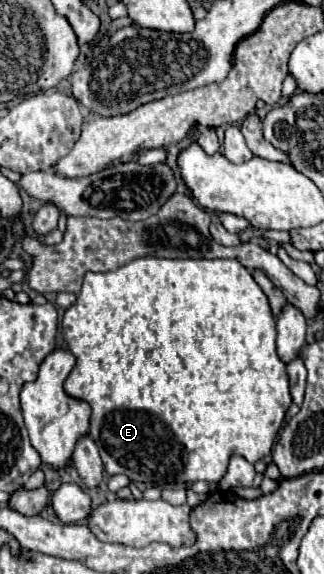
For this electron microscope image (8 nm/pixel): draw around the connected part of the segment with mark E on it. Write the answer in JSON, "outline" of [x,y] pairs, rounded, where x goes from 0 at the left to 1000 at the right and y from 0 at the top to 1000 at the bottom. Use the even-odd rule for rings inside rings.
{"outline":[[[435,448],[336,476],[269,476],[256,486],[256,503],[238,514],[238,528],[213,535],[194,549],[188,577],[213,611],[238,622],[238,636],[201,660],[201,681],[219,692],[256,695],[281,706],[275,758],[299,772],[324,821],[336,828],[380,824],[417,841],[454,841],[491,852],[552,852],[552,845],[577,845],[596,838],[639,838],[651,848],[645,859],[657,859],[676,852],[676,841],[694,831],[707,800],[719,793],[744,793],[769,807],[787,807],[836,793],[836,779],[873,740],[880,720],[904,699],[892,685],[892,653],[886,653],[886,636],[855,618],[849,552],[836,545],[824,514],[781,490],[769,469],[731,458],[731,451]]]}

